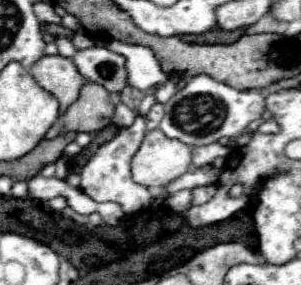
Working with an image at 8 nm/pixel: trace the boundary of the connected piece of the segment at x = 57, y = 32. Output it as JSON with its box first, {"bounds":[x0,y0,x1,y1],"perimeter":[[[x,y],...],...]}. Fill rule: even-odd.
{"bounds":[41,22,75,42],"perimeter":[[[43,22],[43,24],[41,24],[41,34],[43,34],[43,40],[45,40],[45,42],[55,42],[55,38],[57,38],[57,36],[61,36],[61,38],[67,38],[67,40],[73,40],[73,36],[75,36],[75,30],[63,28],[63,26],[59,26],[59,24]]]}

